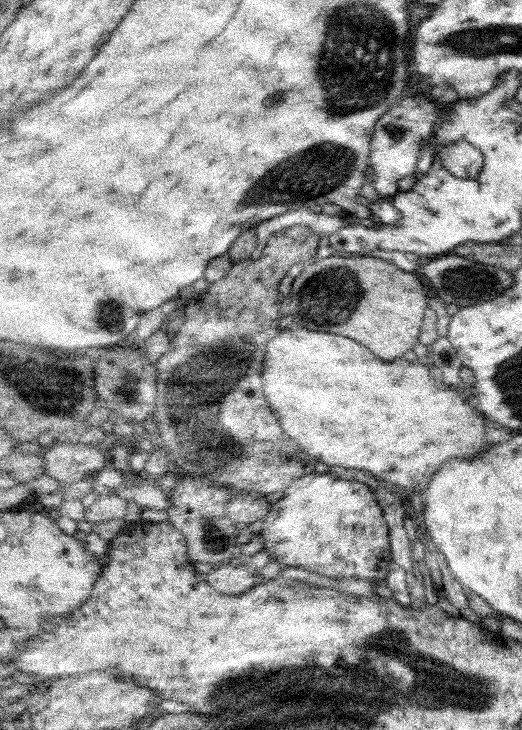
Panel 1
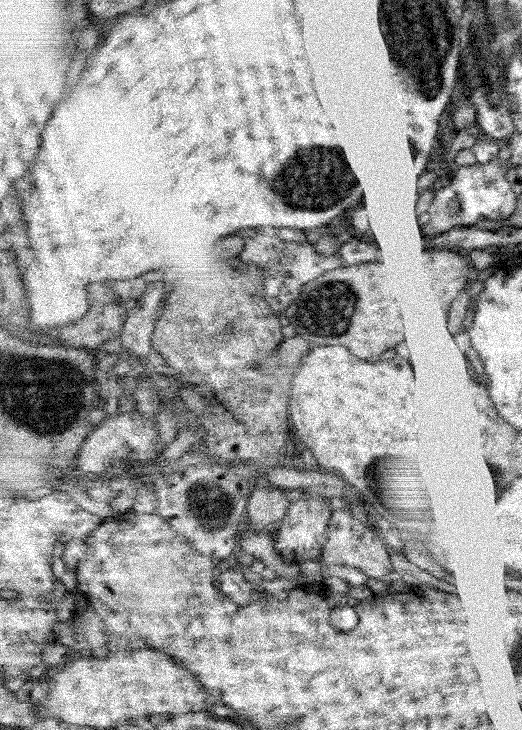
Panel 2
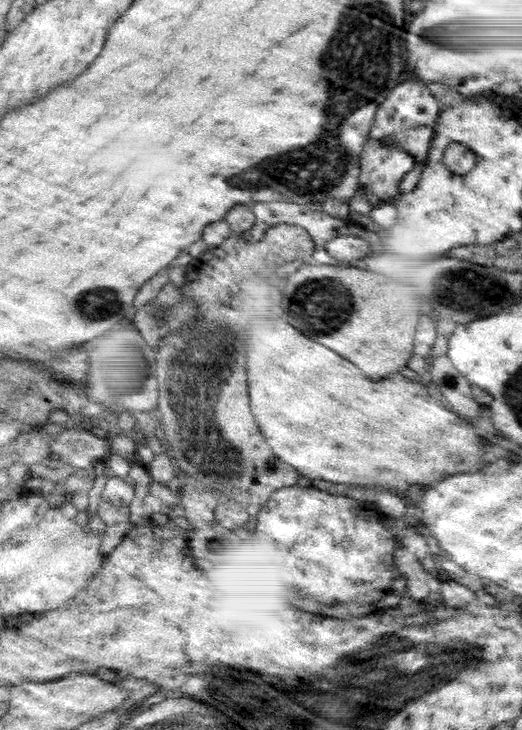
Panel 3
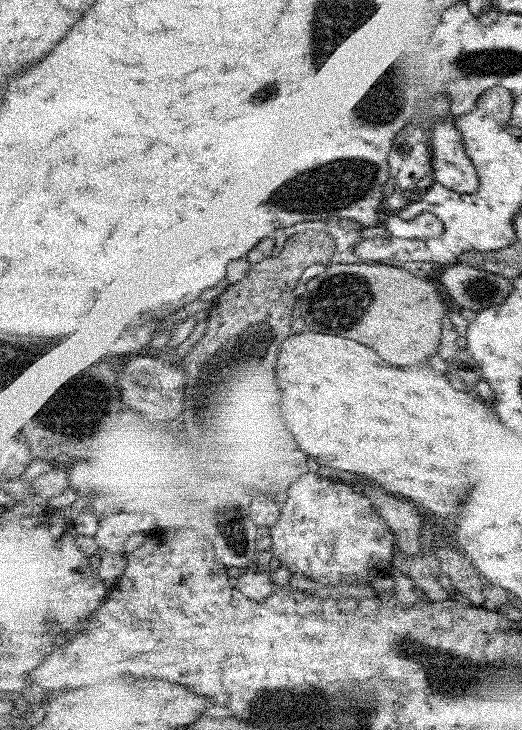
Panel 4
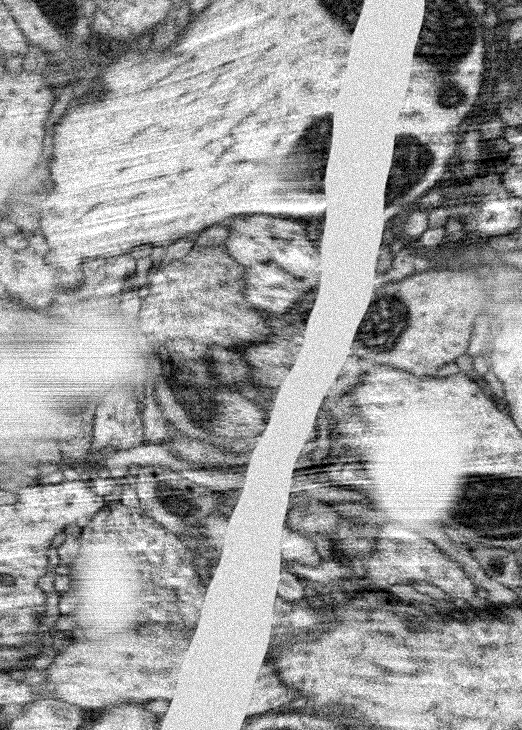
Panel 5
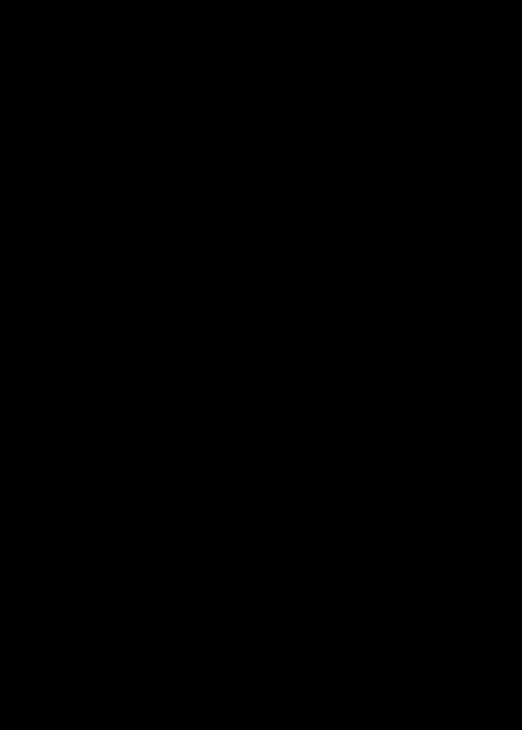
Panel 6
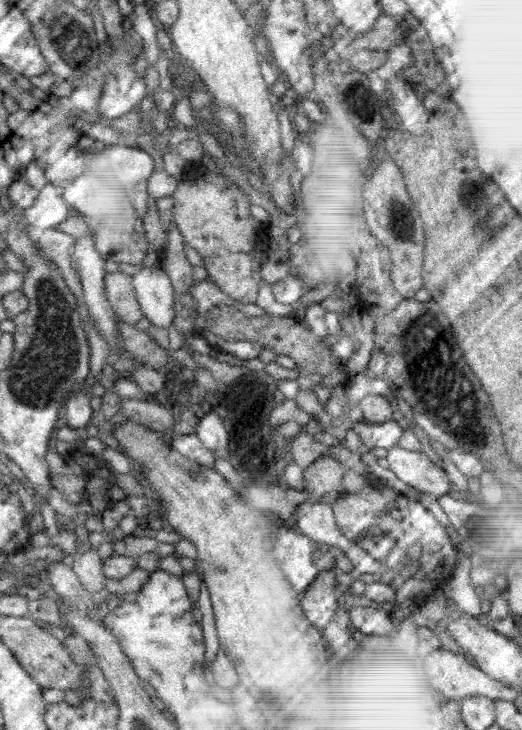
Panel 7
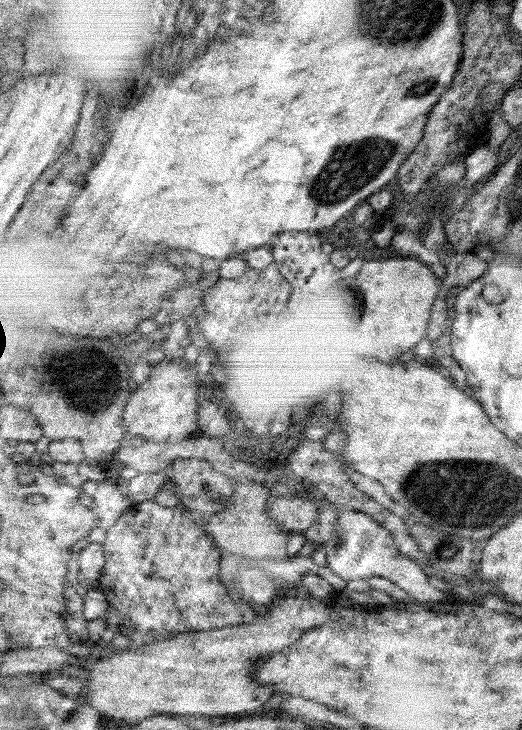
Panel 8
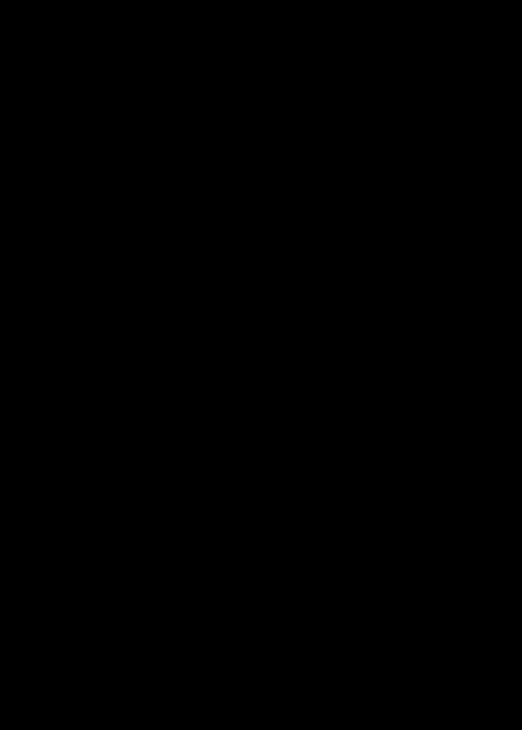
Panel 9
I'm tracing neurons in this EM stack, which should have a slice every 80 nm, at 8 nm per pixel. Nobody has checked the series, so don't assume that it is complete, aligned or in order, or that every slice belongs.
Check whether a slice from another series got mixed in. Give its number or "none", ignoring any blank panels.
7

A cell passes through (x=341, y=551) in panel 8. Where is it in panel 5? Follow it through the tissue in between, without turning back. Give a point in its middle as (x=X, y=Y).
(x=410, y=557)

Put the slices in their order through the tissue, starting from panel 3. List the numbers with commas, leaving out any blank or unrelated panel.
3, 1, 4, 2, 5, 8

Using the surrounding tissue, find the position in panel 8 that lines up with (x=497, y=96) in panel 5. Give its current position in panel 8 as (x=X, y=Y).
(x=469, y=74)

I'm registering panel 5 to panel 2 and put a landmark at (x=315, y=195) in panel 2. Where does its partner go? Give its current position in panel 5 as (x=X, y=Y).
(x=319, y=176)

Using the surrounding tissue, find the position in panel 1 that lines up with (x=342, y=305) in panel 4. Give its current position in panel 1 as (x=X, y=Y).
(x=336, y=301)

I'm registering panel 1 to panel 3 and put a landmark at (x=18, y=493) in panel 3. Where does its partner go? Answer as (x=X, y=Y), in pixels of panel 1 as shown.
(x=8, y=511)

